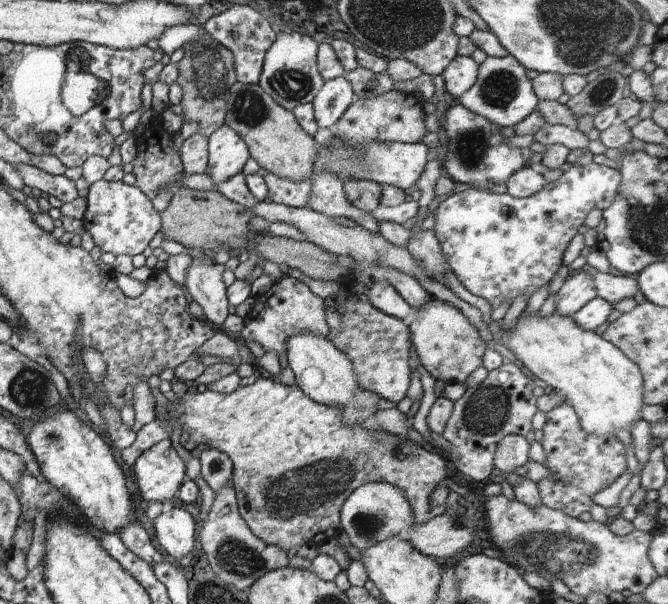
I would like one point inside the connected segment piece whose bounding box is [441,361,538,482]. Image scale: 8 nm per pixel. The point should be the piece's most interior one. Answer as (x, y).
(504, 403)

